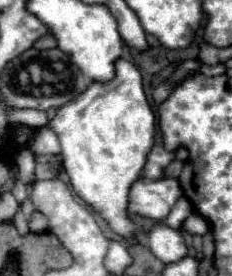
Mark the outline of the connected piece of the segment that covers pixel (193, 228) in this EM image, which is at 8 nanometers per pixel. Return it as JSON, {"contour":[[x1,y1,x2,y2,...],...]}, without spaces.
{"contour":[[192,213,192,215,185,220,182,228,193,235,204,235,209,230,209,224,207,220,198,213]]}

